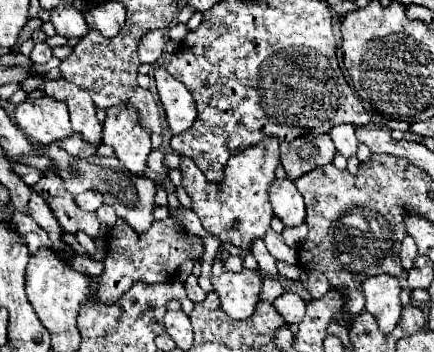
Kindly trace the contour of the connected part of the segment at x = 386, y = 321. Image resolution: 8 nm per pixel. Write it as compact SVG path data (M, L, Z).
M387 273L369 277L363 283L363 293L365 293L365 309L375 315L377 325L383 333L393 331L397 325L397 317L401 315L401 285L399 279Z

